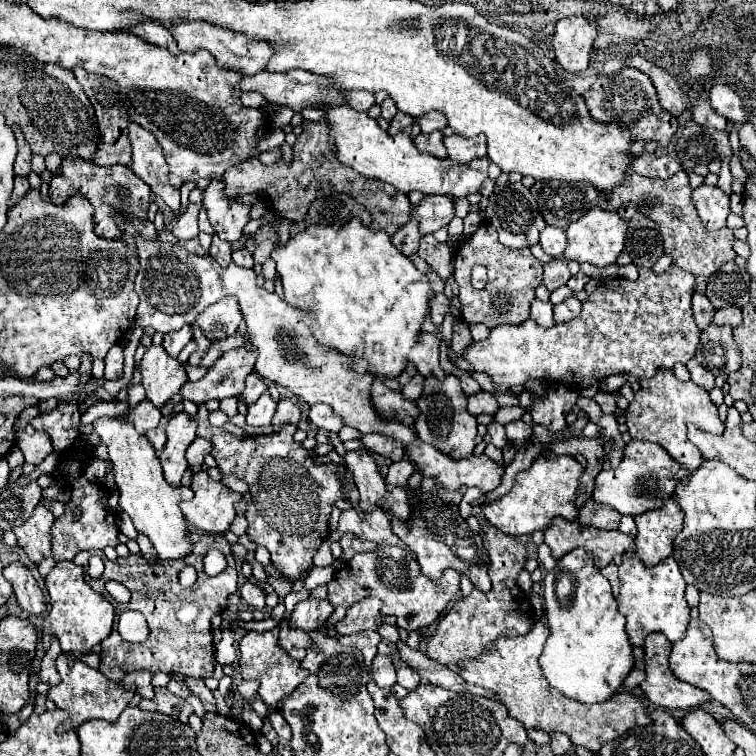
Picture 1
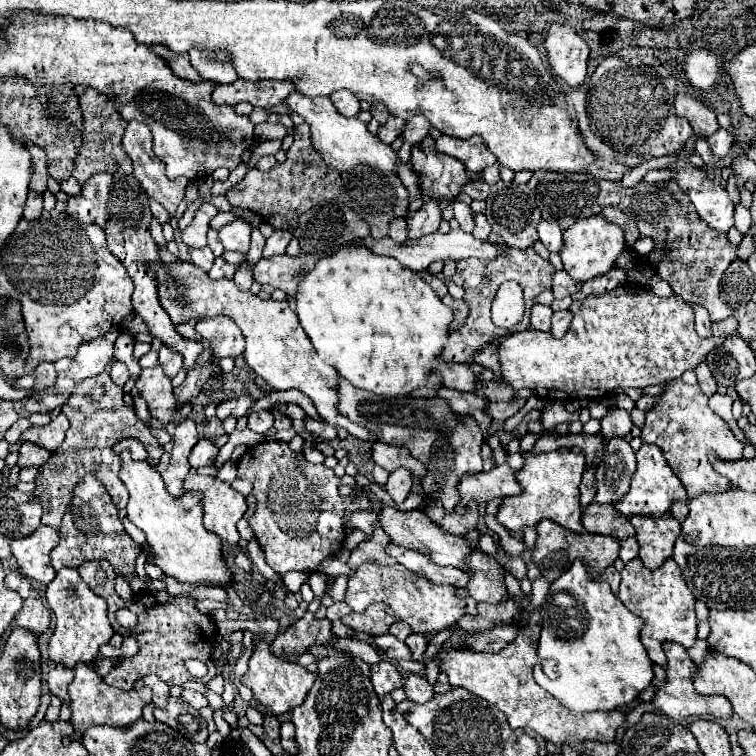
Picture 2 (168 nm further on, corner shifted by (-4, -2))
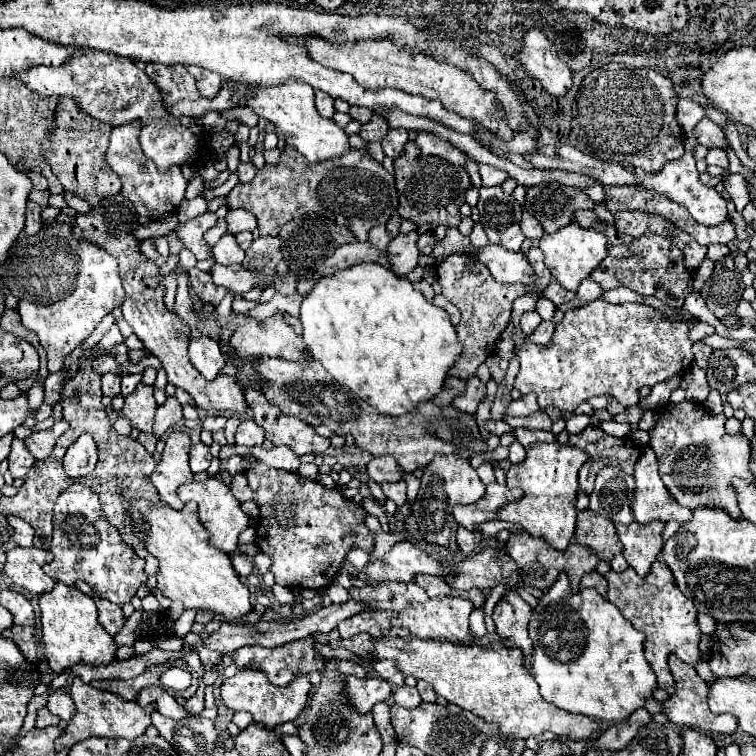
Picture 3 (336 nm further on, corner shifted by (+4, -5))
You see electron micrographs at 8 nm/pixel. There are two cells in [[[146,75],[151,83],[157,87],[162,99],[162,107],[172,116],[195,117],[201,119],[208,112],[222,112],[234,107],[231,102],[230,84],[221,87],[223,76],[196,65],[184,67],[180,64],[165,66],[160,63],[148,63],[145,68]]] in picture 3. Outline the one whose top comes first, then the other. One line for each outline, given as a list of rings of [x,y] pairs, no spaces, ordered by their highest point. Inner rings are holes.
[[[148,63],[145,69],[146,75],[150,78],[151,83],[154,83],[160,92],[162,107],[166,109],[166,112],[176,118],[195,117],[195,119],[201,119],[201,117],[205,116],[208,112],[215,111],[220,113],[222,110],[234,107],[231,102],[230,84],[221,87],[221,90],[218,91],[214,99],[207,100],[198,95],[194,77],[189,74],[187,67],[180,64],[165,66],[160,63]]]
[[[190,65],[187,69],[194,77],[198,95],[207,100],[214,99],[221,90],[223,76],[196,65]]]

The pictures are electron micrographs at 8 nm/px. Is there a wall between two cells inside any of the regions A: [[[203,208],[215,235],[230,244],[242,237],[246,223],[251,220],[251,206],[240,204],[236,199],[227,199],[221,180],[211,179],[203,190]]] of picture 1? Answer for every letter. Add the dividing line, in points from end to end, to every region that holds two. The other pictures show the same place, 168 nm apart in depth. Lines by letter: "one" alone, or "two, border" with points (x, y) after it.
A: one

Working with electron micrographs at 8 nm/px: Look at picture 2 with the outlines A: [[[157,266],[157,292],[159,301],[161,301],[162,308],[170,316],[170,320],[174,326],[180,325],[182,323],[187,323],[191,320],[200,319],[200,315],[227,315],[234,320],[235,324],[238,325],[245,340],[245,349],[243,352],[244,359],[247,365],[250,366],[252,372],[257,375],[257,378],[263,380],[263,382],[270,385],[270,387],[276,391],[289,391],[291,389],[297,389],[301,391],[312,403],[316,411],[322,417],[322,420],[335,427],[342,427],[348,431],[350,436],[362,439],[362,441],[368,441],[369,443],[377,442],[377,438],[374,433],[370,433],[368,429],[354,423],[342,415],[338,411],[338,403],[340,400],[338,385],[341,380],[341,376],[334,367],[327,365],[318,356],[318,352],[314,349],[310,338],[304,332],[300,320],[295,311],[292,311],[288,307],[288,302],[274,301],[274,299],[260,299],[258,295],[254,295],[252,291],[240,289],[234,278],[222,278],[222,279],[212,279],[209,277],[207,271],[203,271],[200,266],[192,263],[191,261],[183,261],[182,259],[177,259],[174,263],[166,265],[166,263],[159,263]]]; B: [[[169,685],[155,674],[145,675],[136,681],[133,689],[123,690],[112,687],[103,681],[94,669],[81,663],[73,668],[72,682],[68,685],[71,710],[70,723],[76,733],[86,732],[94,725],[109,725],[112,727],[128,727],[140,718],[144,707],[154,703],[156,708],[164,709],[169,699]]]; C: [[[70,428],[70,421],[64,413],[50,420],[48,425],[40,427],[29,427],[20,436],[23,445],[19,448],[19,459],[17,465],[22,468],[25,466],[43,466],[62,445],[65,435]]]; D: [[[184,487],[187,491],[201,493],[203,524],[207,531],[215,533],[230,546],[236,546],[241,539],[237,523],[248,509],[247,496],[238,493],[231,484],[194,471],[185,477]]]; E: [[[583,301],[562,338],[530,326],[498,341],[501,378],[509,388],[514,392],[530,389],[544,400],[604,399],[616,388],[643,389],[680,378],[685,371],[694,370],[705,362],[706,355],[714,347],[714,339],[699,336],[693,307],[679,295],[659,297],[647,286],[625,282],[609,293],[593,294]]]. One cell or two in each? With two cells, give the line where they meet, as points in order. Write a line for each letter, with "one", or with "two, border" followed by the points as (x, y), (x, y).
A: one
B: two, border (134, 688), (138, 689), (145, 685), (151, 691), (152, 701)
C: two, border (23, 442), (34, 442), (51, 452)
D: one
E: one

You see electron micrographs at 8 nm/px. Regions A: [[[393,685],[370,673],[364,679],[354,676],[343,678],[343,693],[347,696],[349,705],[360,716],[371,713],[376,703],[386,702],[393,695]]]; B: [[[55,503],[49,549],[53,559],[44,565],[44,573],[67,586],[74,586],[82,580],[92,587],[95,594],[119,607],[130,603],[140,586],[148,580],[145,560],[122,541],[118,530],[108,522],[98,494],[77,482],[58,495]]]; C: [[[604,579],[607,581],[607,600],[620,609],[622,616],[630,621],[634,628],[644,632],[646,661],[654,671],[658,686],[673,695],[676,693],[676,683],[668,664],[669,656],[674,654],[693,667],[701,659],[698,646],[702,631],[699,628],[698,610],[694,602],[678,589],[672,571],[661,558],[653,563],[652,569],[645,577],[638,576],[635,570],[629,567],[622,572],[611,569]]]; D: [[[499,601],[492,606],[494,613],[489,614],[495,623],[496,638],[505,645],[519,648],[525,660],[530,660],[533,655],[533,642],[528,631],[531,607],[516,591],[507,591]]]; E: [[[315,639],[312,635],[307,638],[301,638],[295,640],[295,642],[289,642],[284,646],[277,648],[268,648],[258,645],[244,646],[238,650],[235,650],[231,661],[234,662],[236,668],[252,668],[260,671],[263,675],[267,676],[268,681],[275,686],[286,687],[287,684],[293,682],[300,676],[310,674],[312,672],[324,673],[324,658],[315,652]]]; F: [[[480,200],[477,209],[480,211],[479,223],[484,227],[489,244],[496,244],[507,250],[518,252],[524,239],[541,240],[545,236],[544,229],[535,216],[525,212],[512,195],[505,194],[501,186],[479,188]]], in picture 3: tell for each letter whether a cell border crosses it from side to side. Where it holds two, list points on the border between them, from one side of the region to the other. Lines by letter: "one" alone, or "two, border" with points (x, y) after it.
A: one
B: one
C: one
D: one
E: one
F: two, border (524, 210), (517, 223), (519, 230), (525, 238)

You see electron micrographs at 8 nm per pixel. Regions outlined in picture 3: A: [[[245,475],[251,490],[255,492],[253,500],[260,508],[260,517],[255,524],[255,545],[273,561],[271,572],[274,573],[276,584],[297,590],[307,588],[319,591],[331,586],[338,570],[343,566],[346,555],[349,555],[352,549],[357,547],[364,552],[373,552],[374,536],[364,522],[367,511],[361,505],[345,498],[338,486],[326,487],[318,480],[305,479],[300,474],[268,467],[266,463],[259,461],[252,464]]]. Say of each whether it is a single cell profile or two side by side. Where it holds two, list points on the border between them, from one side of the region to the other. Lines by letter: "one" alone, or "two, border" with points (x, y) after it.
A: one

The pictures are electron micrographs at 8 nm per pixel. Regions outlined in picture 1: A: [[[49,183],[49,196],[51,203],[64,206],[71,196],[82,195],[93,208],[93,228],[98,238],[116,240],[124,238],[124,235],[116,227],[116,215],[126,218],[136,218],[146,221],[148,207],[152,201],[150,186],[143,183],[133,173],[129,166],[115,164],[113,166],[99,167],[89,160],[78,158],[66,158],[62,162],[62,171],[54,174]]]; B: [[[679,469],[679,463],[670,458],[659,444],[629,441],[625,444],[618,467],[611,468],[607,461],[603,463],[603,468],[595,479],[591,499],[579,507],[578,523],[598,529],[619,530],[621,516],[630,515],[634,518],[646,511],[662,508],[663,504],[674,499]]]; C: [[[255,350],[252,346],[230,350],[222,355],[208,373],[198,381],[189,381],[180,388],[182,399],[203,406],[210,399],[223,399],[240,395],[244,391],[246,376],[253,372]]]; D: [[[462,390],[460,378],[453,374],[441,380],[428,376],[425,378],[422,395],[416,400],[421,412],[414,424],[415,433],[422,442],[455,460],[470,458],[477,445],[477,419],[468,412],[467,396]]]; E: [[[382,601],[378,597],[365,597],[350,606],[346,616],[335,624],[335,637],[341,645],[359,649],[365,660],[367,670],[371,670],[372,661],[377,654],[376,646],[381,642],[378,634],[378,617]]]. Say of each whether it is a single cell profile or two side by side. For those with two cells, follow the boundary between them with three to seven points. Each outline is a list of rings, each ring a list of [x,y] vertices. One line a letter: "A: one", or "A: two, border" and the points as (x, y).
A: one
B: two, border (591, 498), (599, 503), (611, 506), (621, 515)
C: one
D: one
E: two, border (376, 631), (364, 630), (351, 634), (336, 632)

